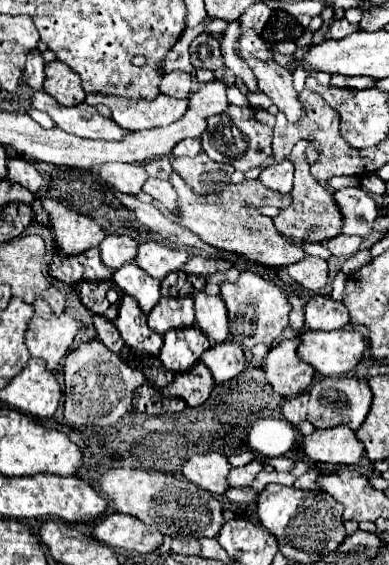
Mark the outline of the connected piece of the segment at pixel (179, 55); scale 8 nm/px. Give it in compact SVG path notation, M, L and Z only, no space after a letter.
M207 16L197 28L187 28L183 32L183 36L179 38L179 42L171 48L169 56L165 58L165 72L171 72L171 70L185 70L185 72L193 72L193 66L189 62L189 46L191 42L197 38L197 34L201 34L210 22L210 18Z

